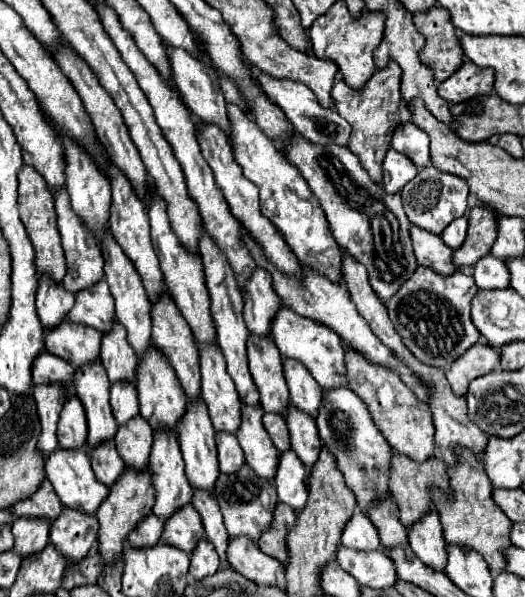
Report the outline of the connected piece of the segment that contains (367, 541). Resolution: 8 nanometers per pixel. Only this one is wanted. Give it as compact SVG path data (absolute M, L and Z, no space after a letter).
M355 510L353 518L349 518L349 522L345 524L341 544L353 550L377 550L381 546L375 526L359 510Z

